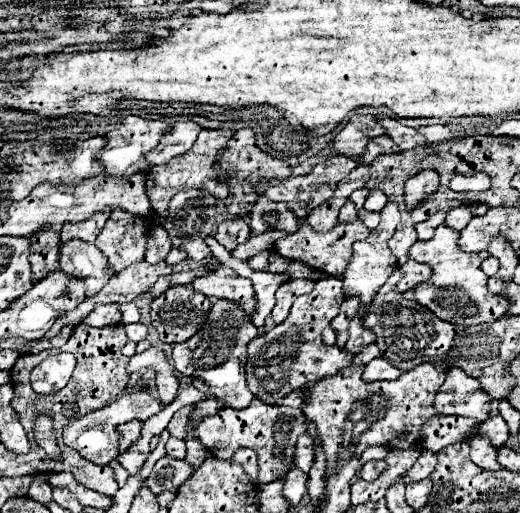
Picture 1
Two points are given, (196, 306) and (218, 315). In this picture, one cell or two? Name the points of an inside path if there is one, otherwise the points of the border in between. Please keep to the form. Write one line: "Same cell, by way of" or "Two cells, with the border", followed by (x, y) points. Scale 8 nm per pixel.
Two cells, with the border (181, 343), (196, 335), (196, 331), (201, 329), (201, 326), (205, 323), (209, 308), (211, 308), (211, 299)

